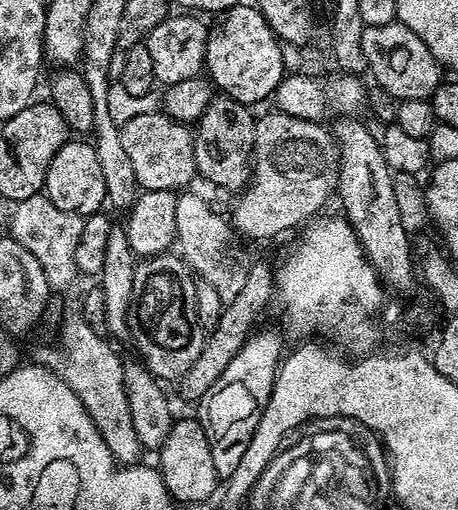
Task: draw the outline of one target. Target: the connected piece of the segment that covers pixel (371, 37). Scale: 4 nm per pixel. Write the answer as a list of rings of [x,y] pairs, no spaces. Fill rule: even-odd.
[[[394,21],[390,24],[365,26],[362,32],[362,52],[368,61],[367,73],[372,74],[375,85],[386,88],[390,96],[401,98],[431,99],[433,92],[440,87],[442,67],[440,61],[432,55],[430,48],[418,40],[406,24]]]

